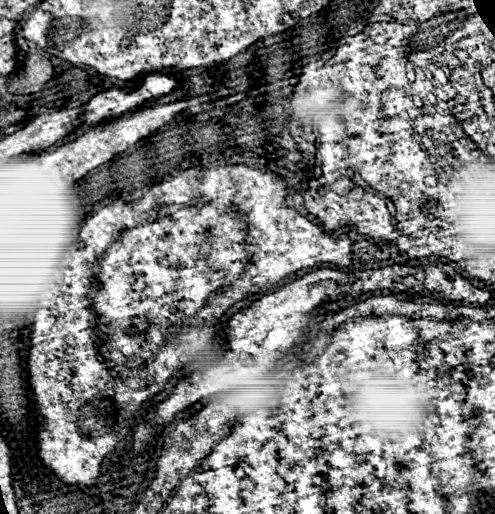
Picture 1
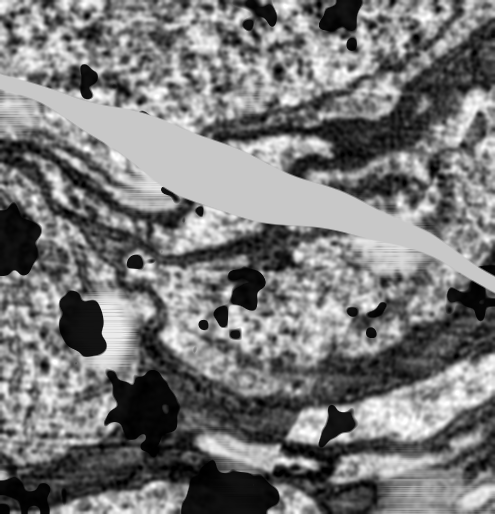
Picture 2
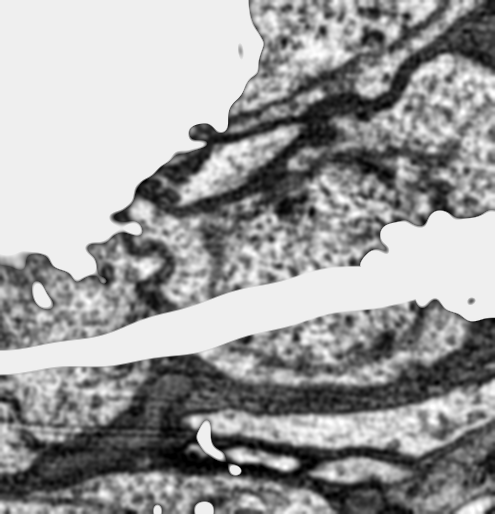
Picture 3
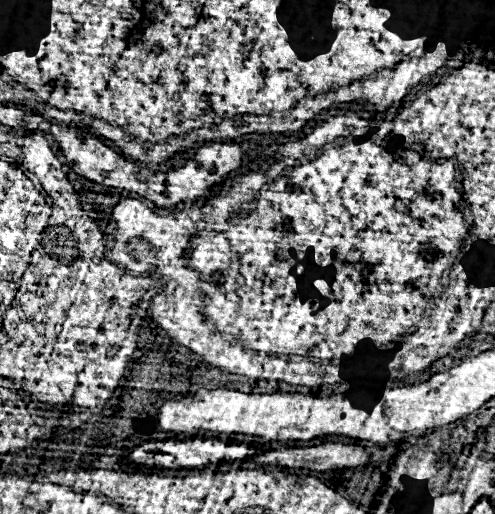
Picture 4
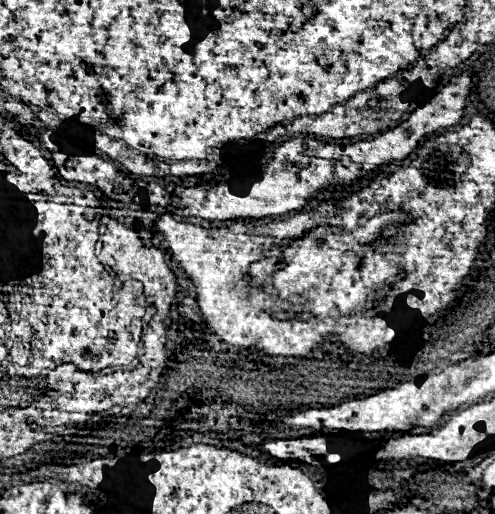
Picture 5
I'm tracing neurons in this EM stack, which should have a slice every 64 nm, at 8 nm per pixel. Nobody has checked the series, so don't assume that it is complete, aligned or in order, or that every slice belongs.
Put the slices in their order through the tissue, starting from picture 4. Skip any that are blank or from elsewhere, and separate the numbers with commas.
4, 3, 2, 1, 5

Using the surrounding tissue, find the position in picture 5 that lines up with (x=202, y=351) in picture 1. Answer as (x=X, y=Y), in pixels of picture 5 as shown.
(x=325, y=187)

